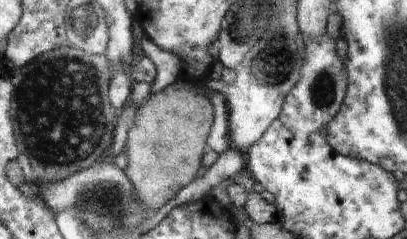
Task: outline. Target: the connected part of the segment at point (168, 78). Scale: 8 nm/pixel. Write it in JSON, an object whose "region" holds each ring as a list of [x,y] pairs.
{"region":[[[145,35],[142,36],[140,44],[142,44],[146,57],[152,60],[157,69],[156,79],[150,86],[150,93],[146,96],[146,98],[149,98],[153,93],[170,88],[181,79],[181,68],[176,54],[158,49]]]}

